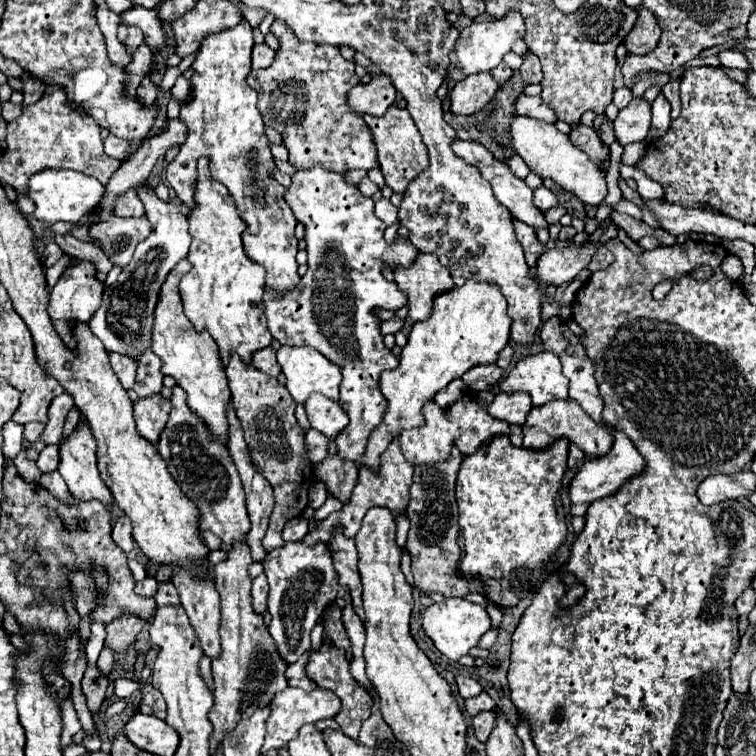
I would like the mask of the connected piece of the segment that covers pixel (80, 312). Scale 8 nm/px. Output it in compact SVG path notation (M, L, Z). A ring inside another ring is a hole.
M70 258L70 264L68 264L66 270L62 272L60 280L56 282L56 286L50 290L50 302L48 302L50 318L54 320L56 332L62 336L62 340L64 340L66 346L70 346L70 348L74 348L74 338L72 338L72 334L70 334L70 324L74 324L74 322L88 322L88 320L92 318L94 310L98 310L98 304L102 302L104 284L98 282L96 272L98 272L98 270L96 270L94 262Z

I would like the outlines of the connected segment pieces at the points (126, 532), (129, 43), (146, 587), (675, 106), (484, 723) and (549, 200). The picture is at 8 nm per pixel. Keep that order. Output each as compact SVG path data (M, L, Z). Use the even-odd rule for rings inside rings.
M122 514L114 528L112 528L112 540L124 550L130 552L134 548L134 538L132 538L132 526L130 526L130 518L126 514Z
M118 26L118 40L126 46L128 54L134 54L136 48L144 42L144 36L142 36L142 30L140 30L140 28Z
M146 576L144 580L140 580L140 582L136 582L136 586L134 586L134 590L138 592L138 594L142 594L142 596L154 596L156 594L156 580L154 578L150 578L150 576Z
M670 80L664 88L662 88L662 94L666 96L666 100L670 102L672 106L672 118L678 118L680 114L680 96L678 96L678 80Z
M480 712L478 716L474 716L472 724L474 724L474 730L476 730L476 738L480 742L486 742L492 728L494 728L494 720L496 720L496 714L494 712Z
M540 186L534 190L534 206L538 206L538 210L546 212L546 210L558 206L558 200L554 198L554 194L546 186Z

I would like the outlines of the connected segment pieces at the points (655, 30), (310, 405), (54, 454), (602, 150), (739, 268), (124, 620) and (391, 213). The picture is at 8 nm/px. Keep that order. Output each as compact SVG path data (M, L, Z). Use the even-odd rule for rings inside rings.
M640 10L638 22L634 26L634 30L626 36L626 48L632 54L646 54L652 52L660 40L662 30L658 28L658 20L652 12L648 10Z
M312 394L306 400L306 414L310 424L330 438L334 438L348 424L348 414L342 410L342 406L322 394Z
M46 446L46 448L40 452L40 458L36 460L36 464L38 464L38 468L40 468L42 472L54 472L54 470L58 468L58 460L60 460L60 456L58 456L58 446Z
M576 126L574 132L570 134L570 140L572 140L576 146L582 146L580 150L586 152L588 158L590 158L594 164L598 164L598 168L604 172L602 162L608 160L608 156L610 156L610 148L598 138L598 134L596 134L592 128L584 128L584 126L580 128L580 126ZM580 130L582 130L582 142L578 140Z
M728 254L726 258L724 258L724 262L722 262L722 272L732 280L732 282L736 282L736 280L740 280L740 276L744 274L744 266L742 266L742 260L736 256L736 254Z
M124 614L116 620L112 620L110 624L106 624L106 648L110 648L112 652L118 652L120 656L126 654L126 650L130 648L132 640L136 640L136 636L140 634L144 622L132 614Z
M382 198L375 202L375 214L380 218L387 226L393 225L397 222L398 209L390 204L390 200Z

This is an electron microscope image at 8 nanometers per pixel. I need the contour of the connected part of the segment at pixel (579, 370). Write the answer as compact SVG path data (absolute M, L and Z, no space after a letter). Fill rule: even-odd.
M556 316L548 318L544 324L542 324L542 330L540 330L540 340L542 340L542 346L544 350L550 350L554 354L558 354L560 362L562 362L562 372L564 376L570 380L570 398L572 400L578 400L578 404L590 414L594 416L596 422L602 422L602 398L600 398L600 392L598 392L598 386L596 386L596 380L594 380L594 364L590 362L590 358L586 356L578 336L568 328L568 324Z

